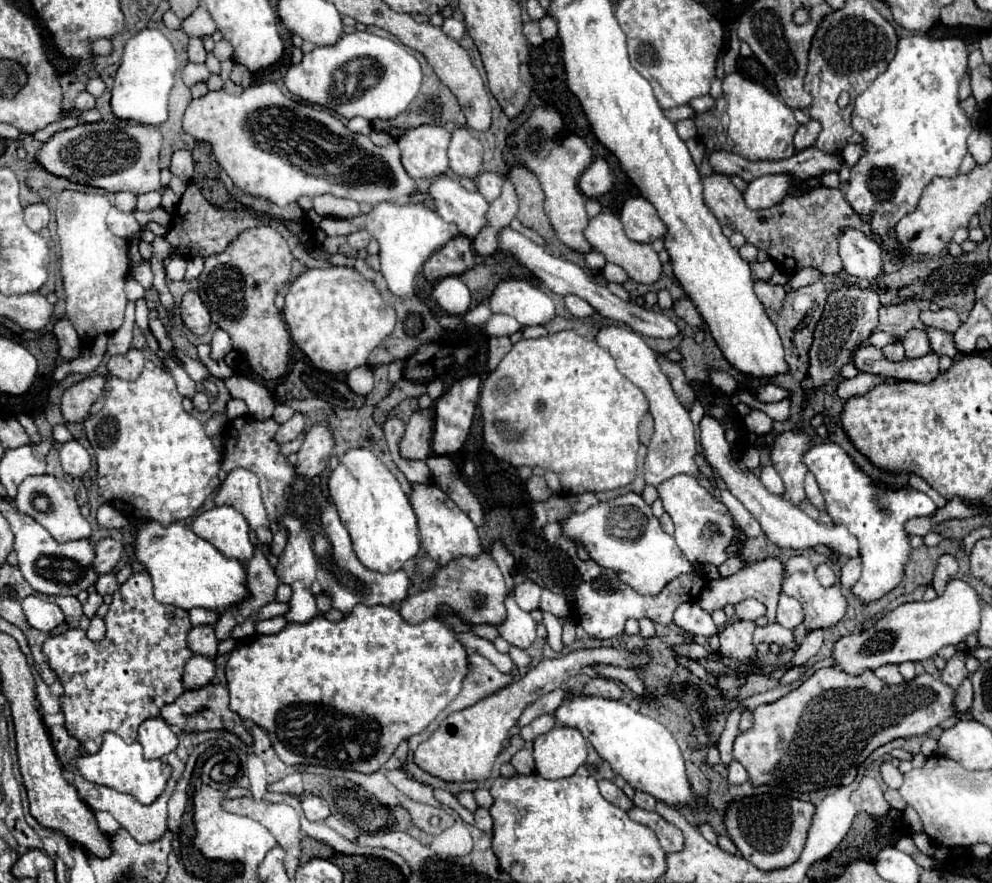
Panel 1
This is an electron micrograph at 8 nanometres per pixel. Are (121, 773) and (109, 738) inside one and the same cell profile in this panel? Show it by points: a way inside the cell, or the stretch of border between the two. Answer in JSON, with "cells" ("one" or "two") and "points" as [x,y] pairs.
{"cells":"one","points":[[119,756]]}

